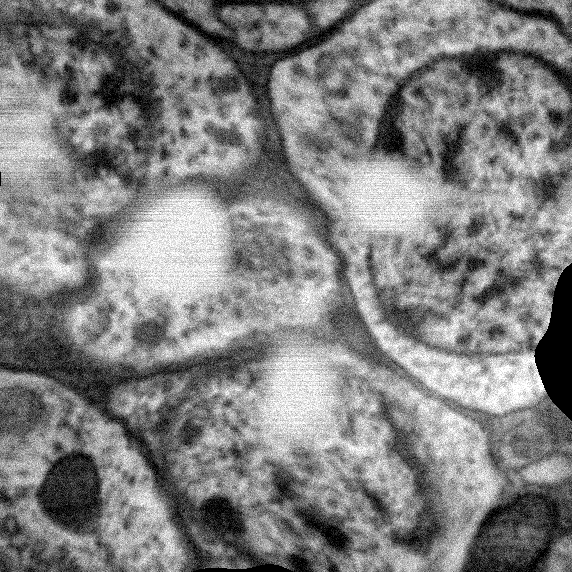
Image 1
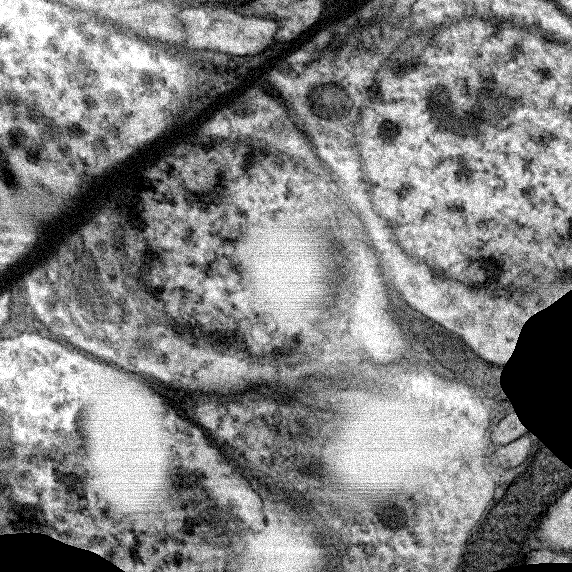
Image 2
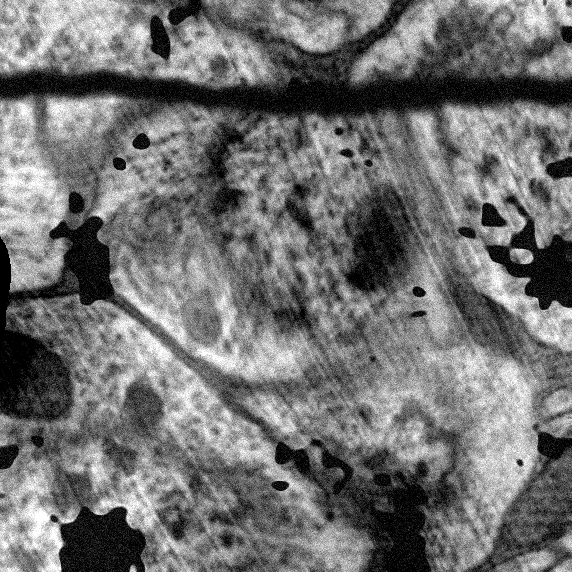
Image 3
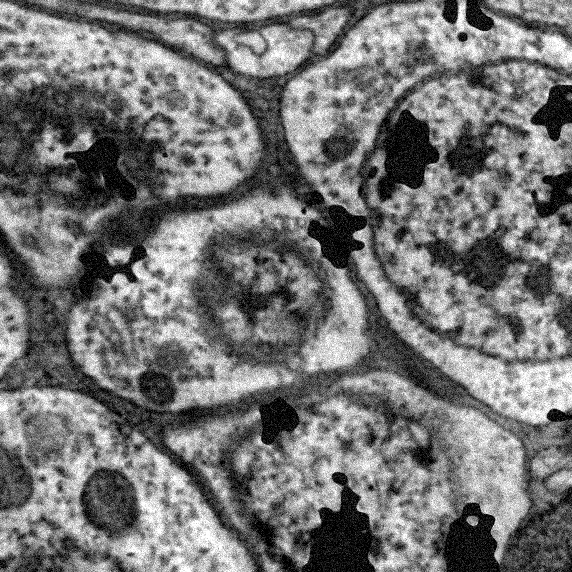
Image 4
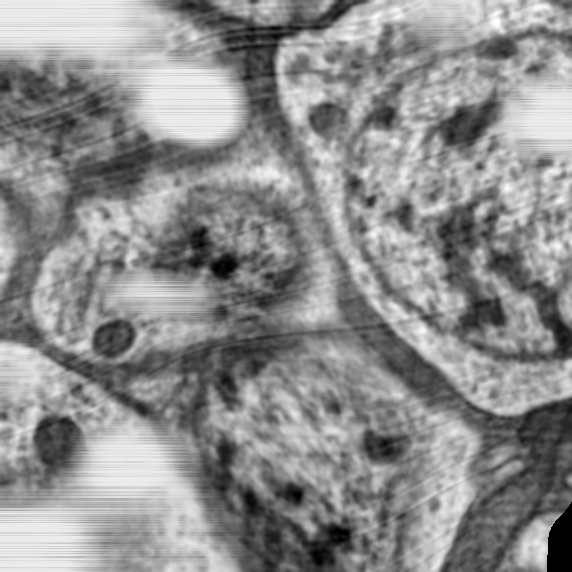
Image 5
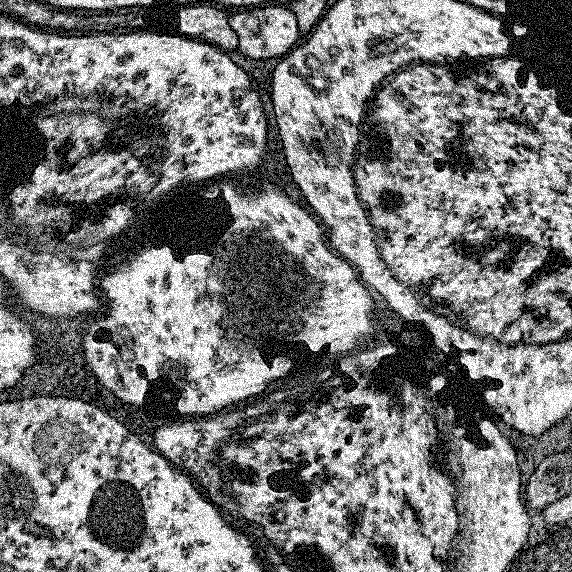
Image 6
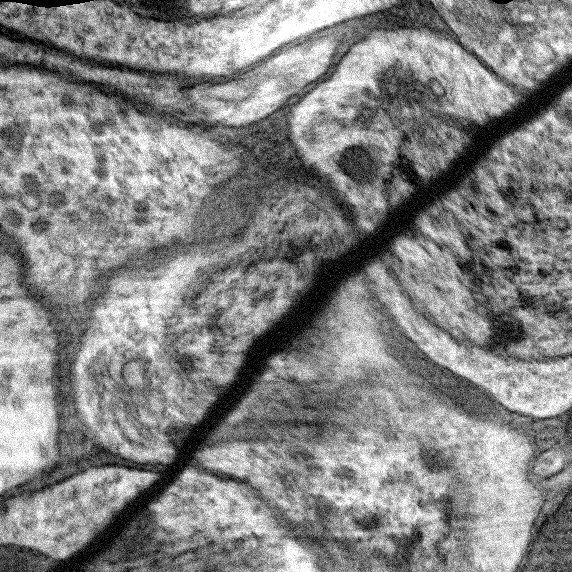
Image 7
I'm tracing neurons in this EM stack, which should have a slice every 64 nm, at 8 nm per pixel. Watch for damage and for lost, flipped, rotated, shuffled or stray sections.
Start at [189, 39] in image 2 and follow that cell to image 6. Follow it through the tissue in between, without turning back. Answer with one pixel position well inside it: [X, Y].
[276, 29]

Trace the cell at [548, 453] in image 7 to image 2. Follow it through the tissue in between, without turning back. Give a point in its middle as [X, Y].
[509, 429]

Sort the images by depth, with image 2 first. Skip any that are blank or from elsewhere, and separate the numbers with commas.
2, 3, 7, 5, 4, 6, 1

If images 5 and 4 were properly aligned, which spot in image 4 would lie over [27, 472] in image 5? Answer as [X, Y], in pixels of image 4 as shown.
[75, 530]

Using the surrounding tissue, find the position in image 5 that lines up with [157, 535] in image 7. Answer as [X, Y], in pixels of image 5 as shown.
[77, 451]

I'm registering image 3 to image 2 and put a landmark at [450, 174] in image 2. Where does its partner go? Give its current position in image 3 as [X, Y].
[536, 150]

